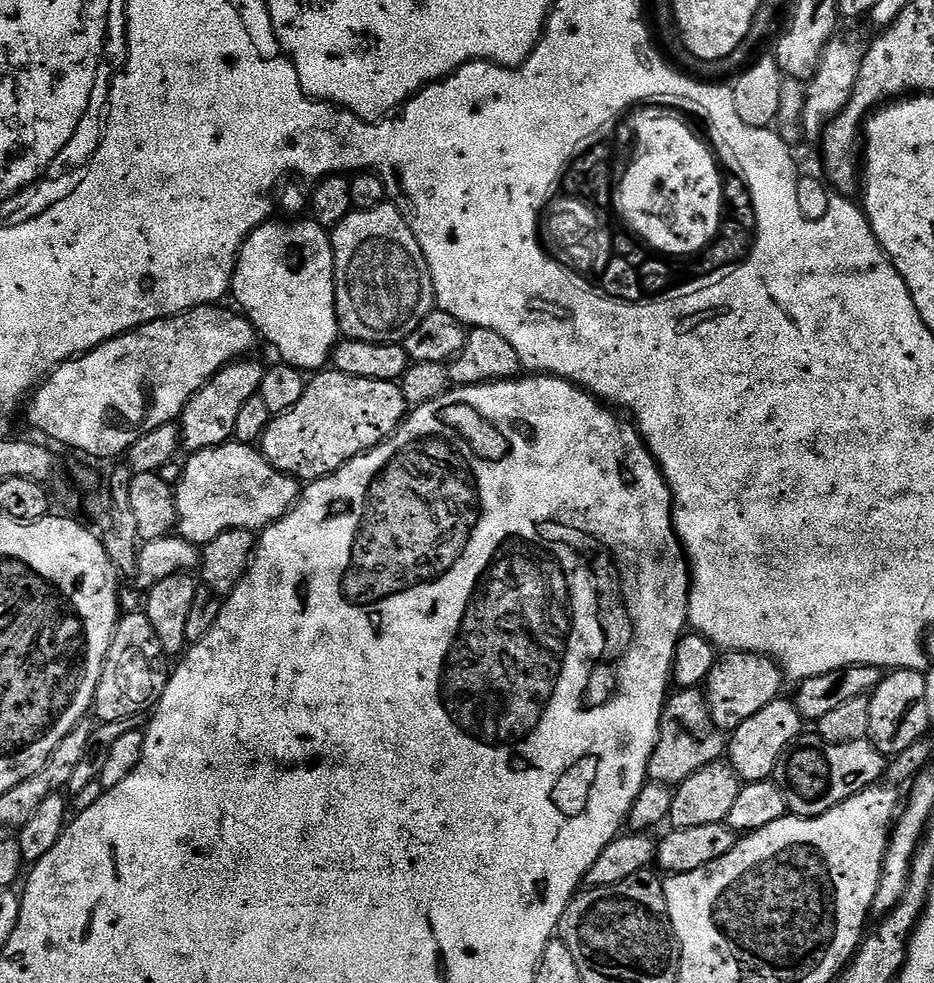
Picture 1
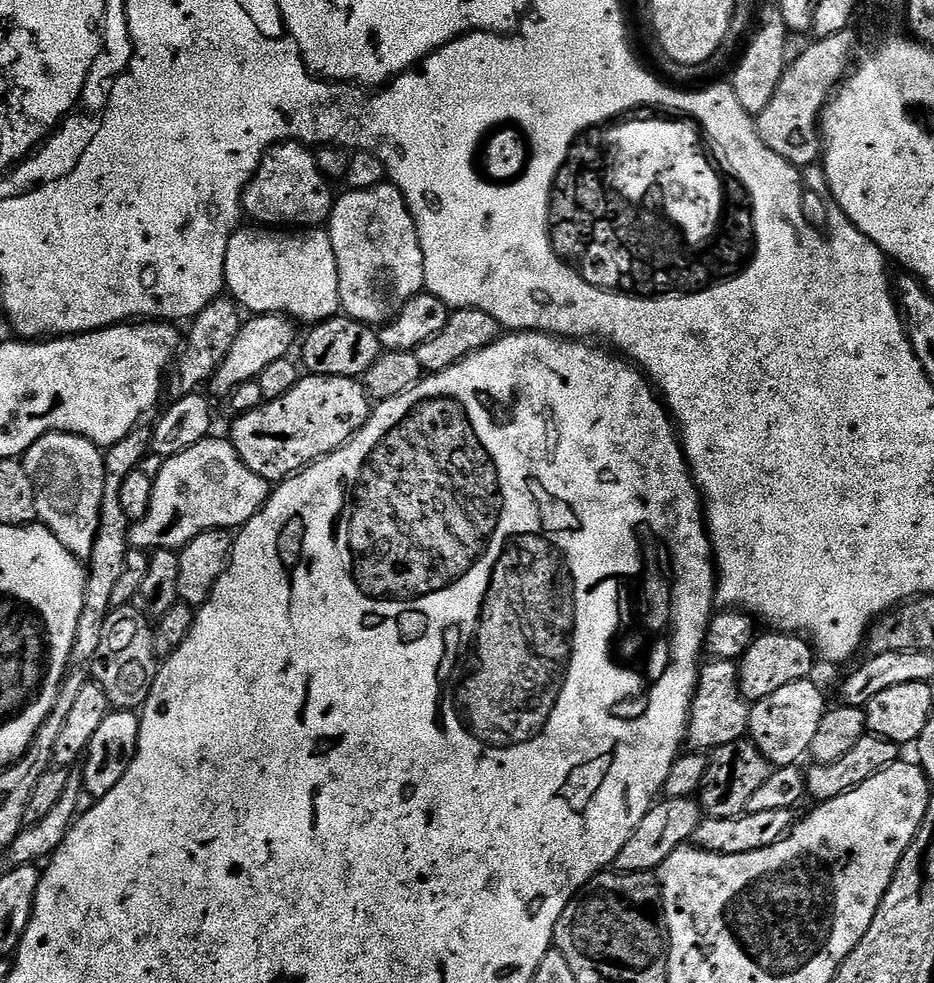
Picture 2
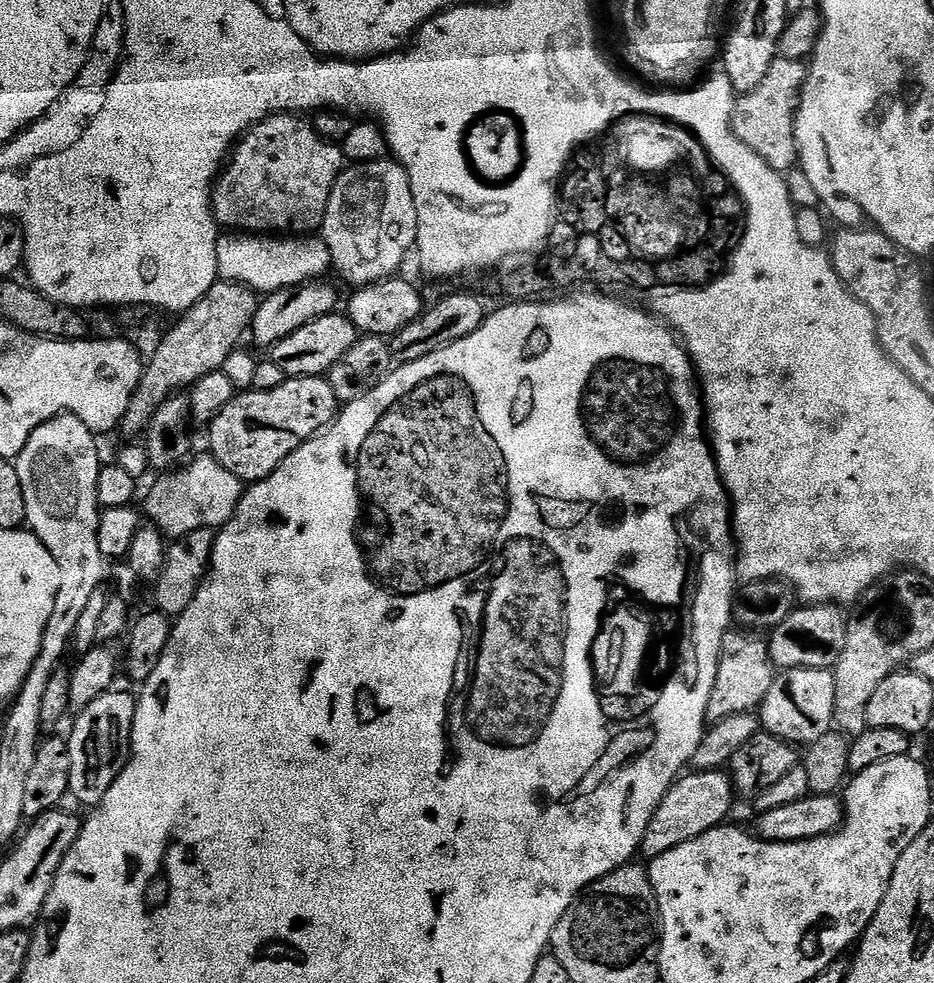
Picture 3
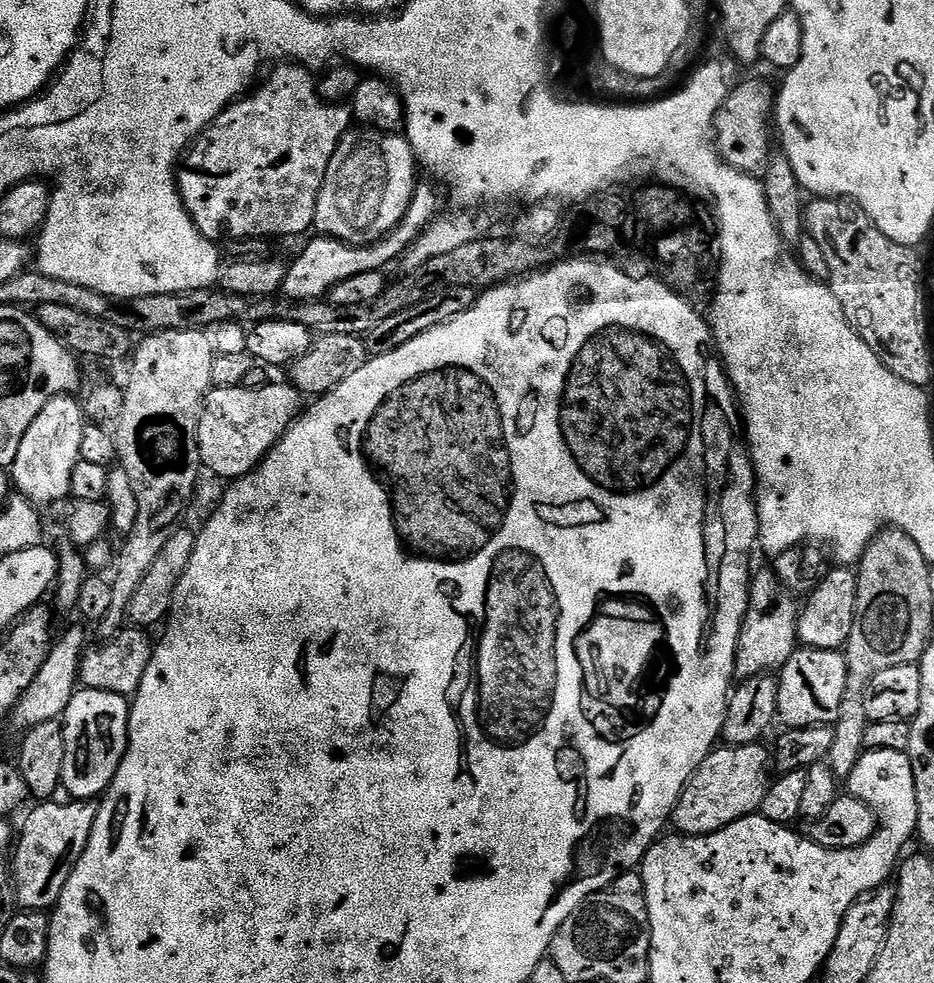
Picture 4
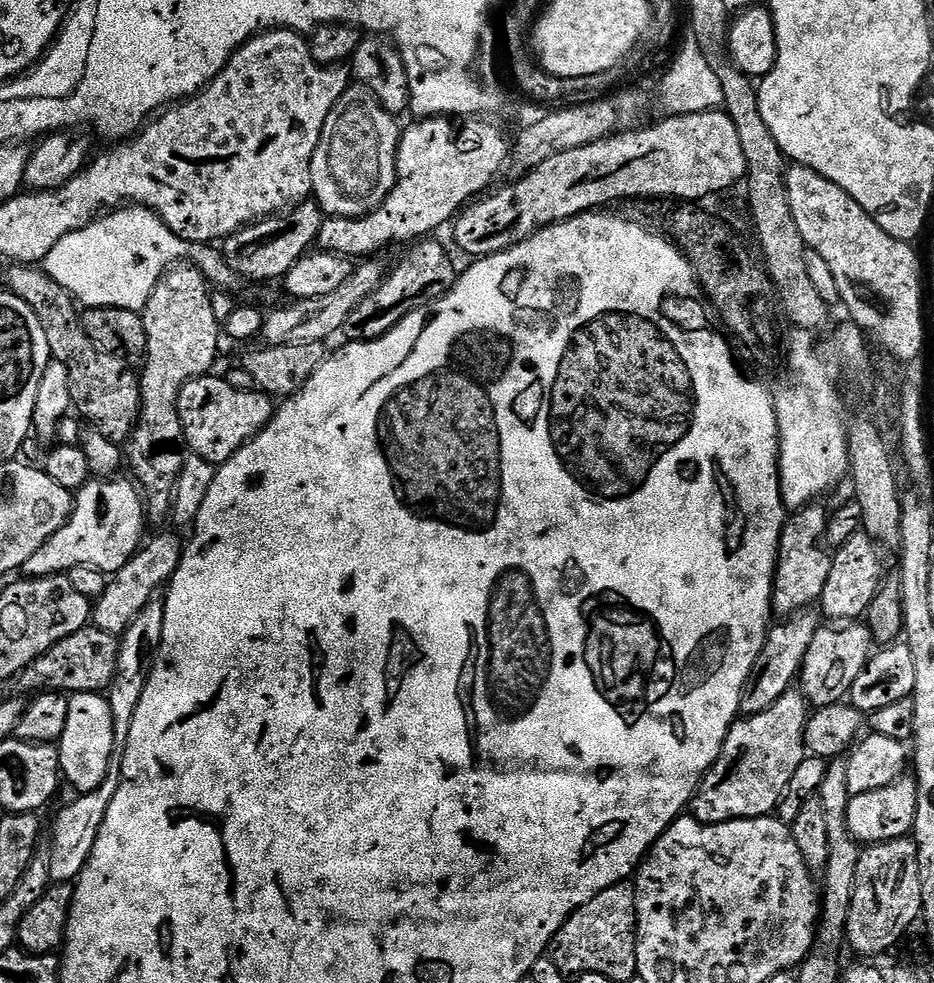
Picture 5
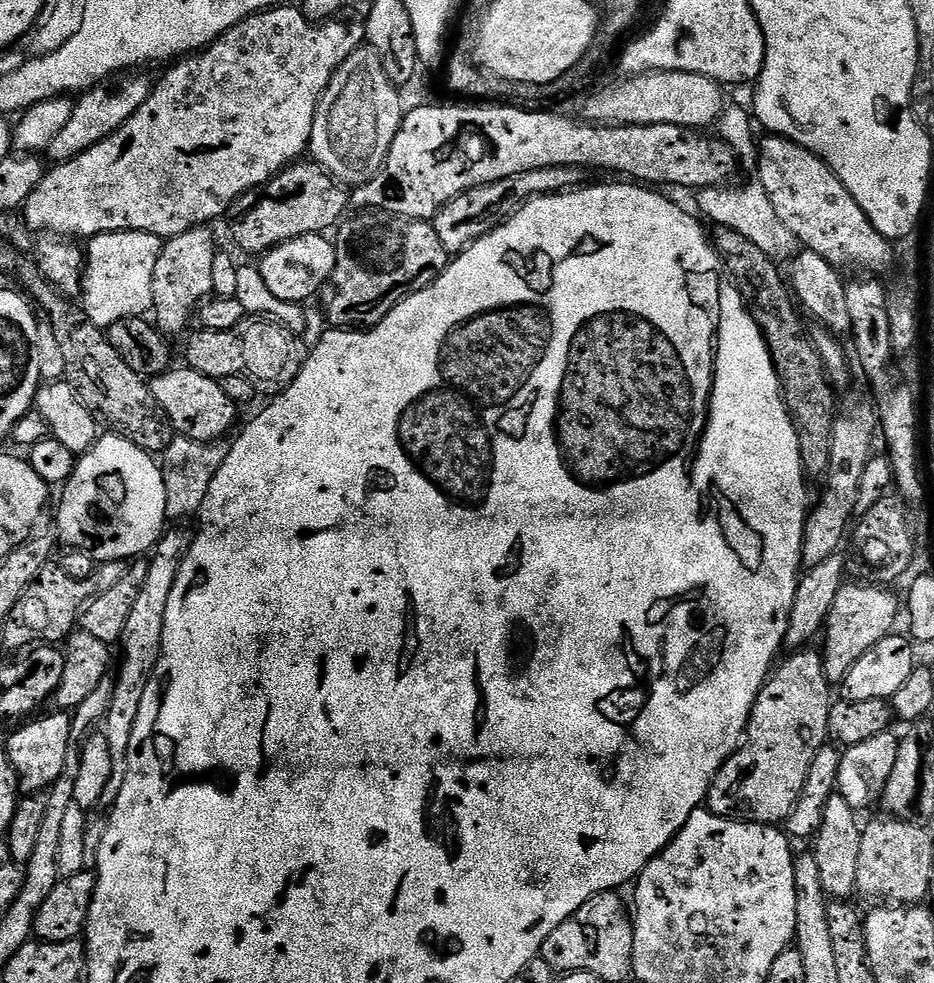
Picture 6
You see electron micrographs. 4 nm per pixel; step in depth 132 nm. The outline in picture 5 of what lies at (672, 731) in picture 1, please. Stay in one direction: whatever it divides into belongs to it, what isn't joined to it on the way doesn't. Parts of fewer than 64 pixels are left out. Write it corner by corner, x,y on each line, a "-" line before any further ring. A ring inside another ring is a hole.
813,502
806,508
793,511
784,521
780,559
776,561
776,578
772,587
772,610
777,617
787,618
811,609
819,601
822,590
826,590
833,553
824,541
828,534
830,512
822,505

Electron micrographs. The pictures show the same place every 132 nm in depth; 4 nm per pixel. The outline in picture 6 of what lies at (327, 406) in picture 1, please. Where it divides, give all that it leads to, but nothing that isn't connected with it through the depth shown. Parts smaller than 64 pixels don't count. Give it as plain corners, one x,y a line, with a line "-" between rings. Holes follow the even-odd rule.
173,367
160,376
151,377
150,387
158,406
162,406
162,410
170,418
173,429
181,436
201,441
223,441
227,432
232,427
237,427
238,405
226,396
220,381
195,372
193,368

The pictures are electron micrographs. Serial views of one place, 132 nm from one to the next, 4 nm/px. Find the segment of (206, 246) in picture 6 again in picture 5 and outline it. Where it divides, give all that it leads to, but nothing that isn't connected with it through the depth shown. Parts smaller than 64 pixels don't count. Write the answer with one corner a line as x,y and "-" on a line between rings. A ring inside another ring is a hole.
181,262
168,269
150,294
146,302
142,317
145,324
148,352
142,367
140,377
140,418
136,421
136,428
126,444
126,464
132,467
131,475
138,485
149,521
160,524
169,519
173,509
173,497
176,494
176,483
179,481
180,471
186,459
186,445
184,431
178,414
178,398
180,392
191,380
209,375
216,364
216,351
222,340
222,323
214,316
211,306
212,292
210,281
195,263

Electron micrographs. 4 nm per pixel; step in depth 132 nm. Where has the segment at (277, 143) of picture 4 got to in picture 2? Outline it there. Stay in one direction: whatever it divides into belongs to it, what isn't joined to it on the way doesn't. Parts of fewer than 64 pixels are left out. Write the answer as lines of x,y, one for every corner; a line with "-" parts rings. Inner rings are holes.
281,142
271,148
264,155
264,161
252,175
248,189
244,191
244,212
249,221
260,226
295,226
297,229
319,228
327,225
329,216
332,215
334,203
333,185
318,170
316,152
311,147
299,142

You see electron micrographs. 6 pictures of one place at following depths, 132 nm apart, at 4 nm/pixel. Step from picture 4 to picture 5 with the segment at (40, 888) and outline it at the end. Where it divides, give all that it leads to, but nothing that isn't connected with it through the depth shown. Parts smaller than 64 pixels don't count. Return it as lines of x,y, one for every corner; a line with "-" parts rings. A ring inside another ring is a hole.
113,762
108,771
108,777
97,791
83,793
76,802
68,804
56,816
52,824
52,841
46,844
46,851
50,858
50,878
58,884
75,881
86,862
92,857
94,842
98,838
98,830
102,830
102,822
106,818
106,810
113,801
114,794
121,785
121,766

